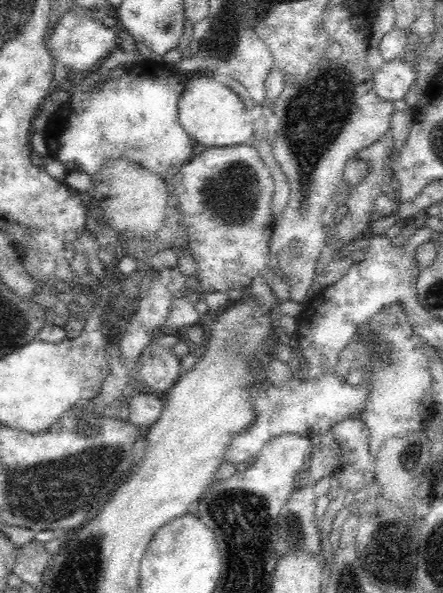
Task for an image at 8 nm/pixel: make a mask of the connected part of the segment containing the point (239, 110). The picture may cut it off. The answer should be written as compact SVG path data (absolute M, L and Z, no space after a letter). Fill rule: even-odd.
M191 79L184 87L178 107L179 122L198 148L242 145L250 142L255 133L255 121L248 117L248 101L213 79Z

